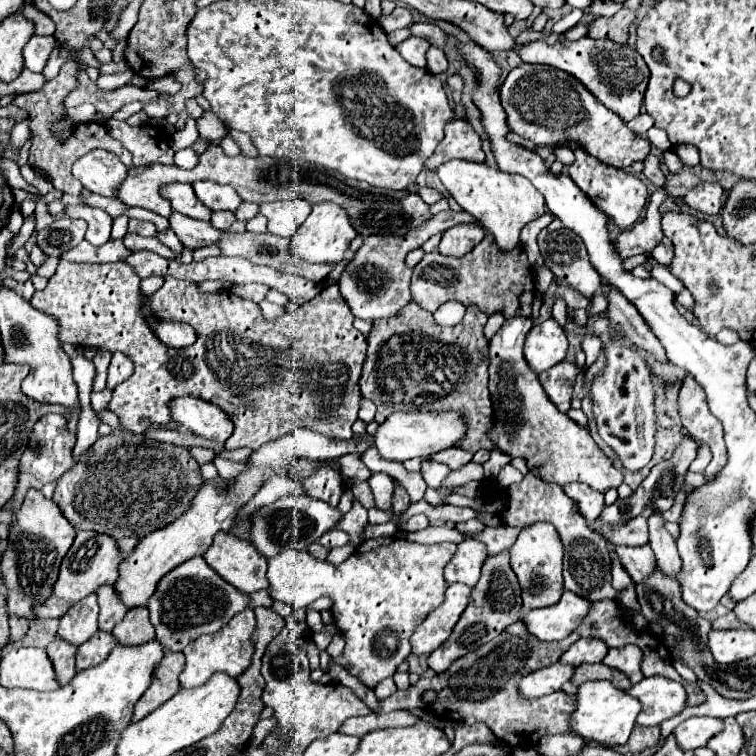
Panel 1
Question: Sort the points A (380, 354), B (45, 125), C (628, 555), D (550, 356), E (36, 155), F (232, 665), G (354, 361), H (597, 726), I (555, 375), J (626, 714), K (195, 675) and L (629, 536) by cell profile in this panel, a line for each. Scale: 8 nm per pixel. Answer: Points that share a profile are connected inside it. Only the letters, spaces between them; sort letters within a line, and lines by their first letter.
A
B E
C
D
F K
G
H J
I
L

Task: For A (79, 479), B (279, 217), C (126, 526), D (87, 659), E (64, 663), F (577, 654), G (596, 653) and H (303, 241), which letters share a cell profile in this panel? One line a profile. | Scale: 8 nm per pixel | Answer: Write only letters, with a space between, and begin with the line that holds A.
A C
B
D
E
F G
H

